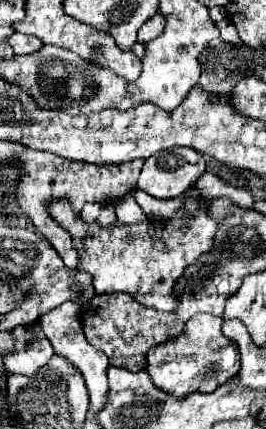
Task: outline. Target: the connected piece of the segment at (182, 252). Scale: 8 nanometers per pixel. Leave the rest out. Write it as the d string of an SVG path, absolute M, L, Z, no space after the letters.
M190 191L186 195L184 205L176 211L176 215L168 221L138 221L138 223L114 223L110 227L102 227L100 223L86 223L82 221L80 213L72 209L70 199L62 197L62 199L50 199L48 203L48 211L52 215L52 219L66 229L72 239L74 239L74 247L80 255L80 265L78 269L86 271L92 275L94 279L94 289L96 293L128 293L130 297L134 297L138 303L146 305L146 307L154 307L160 311L174 311L178 307L178 297L174 295L174 287L178 283L178 279L182 277L182 271L194 263L202 253L212 251L214 247L214 235L220 227L220 221L212 219L208 215L212 199L200 195L198 191Z

